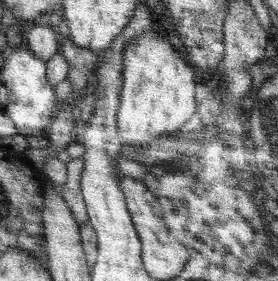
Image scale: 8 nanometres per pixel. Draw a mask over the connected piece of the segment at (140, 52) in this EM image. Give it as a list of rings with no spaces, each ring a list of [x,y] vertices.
[[[157,33],[140,34],[131,39],[123,51],[122,84],[117,111],[118,135],[122,143],[139,148],[163,138],[164,134],[175,136],[184,128],[185,123],[196,113],[194,100],[195,76],[184,53],[172,48],[169,42],[157,38]]]

